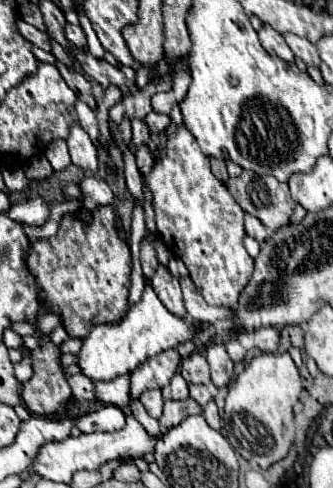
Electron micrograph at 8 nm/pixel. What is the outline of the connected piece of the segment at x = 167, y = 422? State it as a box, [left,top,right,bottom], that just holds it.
[158,400,202,428]

